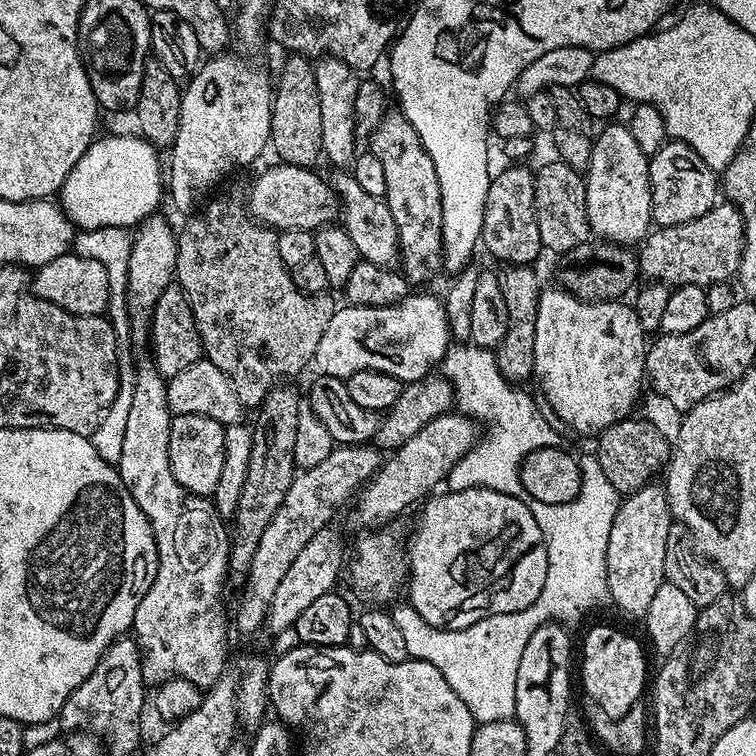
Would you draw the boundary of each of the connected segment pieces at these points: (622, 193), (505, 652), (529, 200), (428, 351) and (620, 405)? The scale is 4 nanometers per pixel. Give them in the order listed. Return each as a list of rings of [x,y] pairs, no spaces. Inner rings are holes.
[[[616,122],[609,123],[609,128],[604,128],[601,132],[599,129],[592,145],[592,156],[588,159],[586,169],[588,226],[601,241],[636,246],[649,235],[654,224],[652,219],[652,187],[650,186],[650,174],[648,173],[648,161],[650,158],[642,150],[642,146],[638,146],[638,142],[634,142],[634,134],[629,130],[627,123],[614,123]]]
[[[581,455],[579,461],[582,486],[578,498],[561,504],[534,499],[527,501],[548,548],[546,582],[540,586],[538,598],[530,606],[483,617],[465,629],[436,628],[425,622],[408,602],[397,603],[397,608],[391,609],[398,630],[402,630],[409,657],[438,666],[454,694],[466,702],[473,720],[480,724],[515,717],[518,664],[526,642],[540,626],[548,621],[571,626],[599,604],[609,603],[606,546],[610,542],[610,526],[614,526],[614,514],[618,514],[622,494],[612,485],[595,455]]]
[[[504,166],[500,173],[492,176],[492,185],[486,194],[486,214],[484,215],[483,247],[496,260],[505,260],[505,265],[531,265],[542,253],[540,235],[538,234],[538,218],[536,217],[536,177],[533,169],[528,166]]]
[[[409,294],[399,304],[345,307],[337,307],[316,351],[315,367],[320,367],[325,376],[332,372],[348,372],[353,376],[358,370],[378,370],[412,383],[429,375],[435,369],[432,367],[436,363],[437,367],[448,355],[448,314],[439,295]]]
[[[545,287],[540,293],[540,302],[538,314],[536,315],[536,330],[534,340],[534,366],[536,367],[535,375],[544,376],[540,384],[544,387],[544,396],[548,399],[550,407],[556,411],[556,416],[560,420],[565,420],[570,427],[576,432],[593,432],[599,434],[609,428],[610,425],[616,424],[619,420],[627,420],[633,415],[632,407],[640,400],[640,391],[646,388],[646,361],[648,359],[648,348],[646,347],[646,333],[638,322],[638,314],[631,303],[624,304],[623,299],[602,300],[599,302],[589,302],[579,295],[573,294],[563,287],[556,288]]]

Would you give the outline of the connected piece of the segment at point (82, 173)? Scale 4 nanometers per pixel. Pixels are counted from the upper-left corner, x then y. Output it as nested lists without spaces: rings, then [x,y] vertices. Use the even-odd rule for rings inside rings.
[[[139,134],[103,136],[93,140],[88,152],[78,160],[60,187],[58,200],[77,229],[120,227],[128,230],[157,215],[159,208],[156,207],[160,199],[165,199],[166,172],[160,169],[161,153],[155,144]]]

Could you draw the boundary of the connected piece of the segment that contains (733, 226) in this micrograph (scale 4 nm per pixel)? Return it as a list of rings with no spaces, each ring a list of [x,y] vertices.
[[[731,202],[717,203],[709,212],[702,214],[702,218],[669,228],[657,227],[639,245],[639,271],[644,276],[648,275],[649,281],[669,286],[711,286],[735,277],[744,258],[744,227],[743,213]]]

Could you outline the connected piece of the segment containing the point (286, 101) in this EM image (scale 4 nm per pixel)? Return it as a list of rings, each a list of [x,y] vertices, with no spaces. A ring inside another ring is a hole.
[[[292,54],[287,57],[280,78],[274,84],[272,98],[271,147],[281,156],[284,164],[293,164],[303,168],[312,168],[315,160],[321,159],[322,111],[319,101],[318,82],[313,61],[304,54]]]

